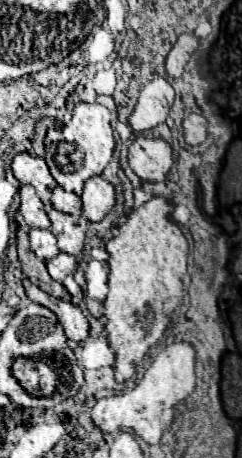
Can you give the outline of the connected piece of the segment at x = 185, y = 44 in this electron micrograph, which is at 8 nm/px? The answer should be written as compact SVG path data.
M194 34L178 36L176 44L172 46L170 54L166 56L166 74L170 78L180 78L186 62L190 60L190 56L196 48L198 48L198 38L194 38Z

